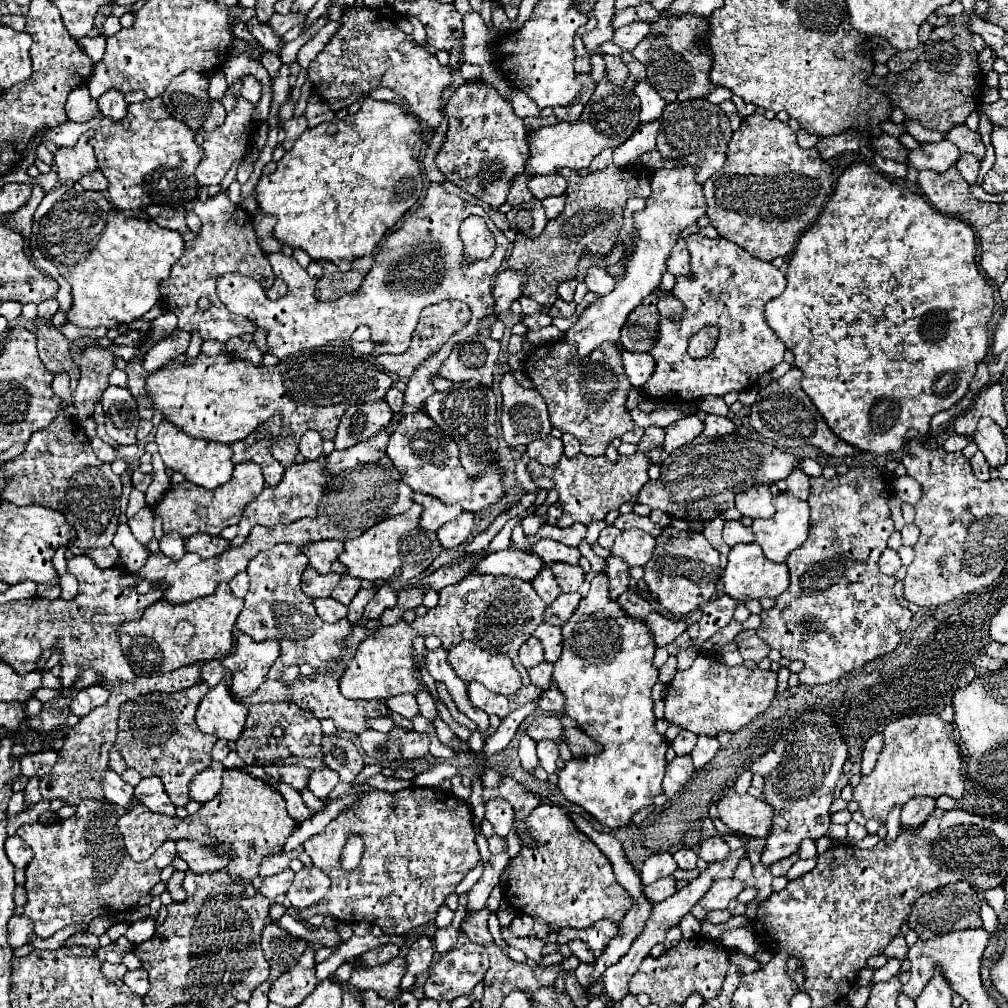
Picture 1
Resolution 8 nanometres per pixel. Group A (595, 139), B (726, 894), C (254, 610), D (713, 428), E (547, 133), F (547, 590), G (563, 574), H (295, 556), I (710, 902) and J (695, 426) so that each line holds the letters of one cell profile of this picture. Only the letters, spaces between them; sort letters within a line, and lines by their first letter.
A E
B I
C H
D
F
G
J

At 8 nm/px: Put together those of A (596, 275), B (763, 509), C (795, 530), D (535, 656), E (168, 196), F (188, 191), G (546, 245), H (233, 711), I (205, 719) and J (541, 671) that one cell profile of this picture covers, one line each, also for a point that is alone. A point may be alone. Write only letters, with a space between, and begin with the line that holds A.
A
B
C
D
E F
G
H I
J

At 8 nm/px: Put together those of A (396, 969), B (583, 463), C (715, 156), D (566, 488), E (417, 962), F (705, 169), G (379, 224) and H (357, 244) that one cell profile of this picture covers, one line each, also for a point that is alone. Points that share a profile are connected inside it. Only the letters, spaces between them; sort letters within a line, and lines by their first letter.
A
B D
C F
E
G H

